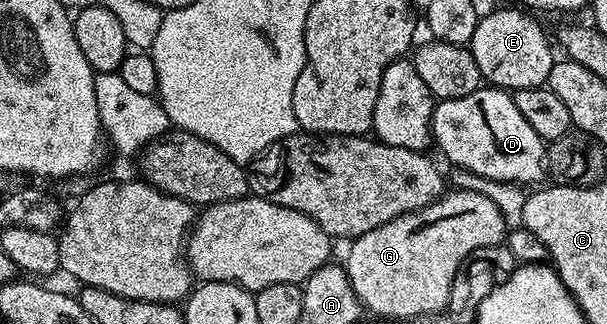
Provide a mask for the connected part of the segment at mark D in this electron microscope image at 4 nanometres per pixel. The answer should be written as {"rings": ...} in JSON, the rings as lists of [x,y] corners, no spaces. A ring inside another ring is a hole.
{"rings":[[[491,84],[470,92],[470,96],[446,98],[437,101],[432,113],[432,141],[435,149],[440,149],[453,163],[453,167],[469,170],[480,176],[486,176],[499,182],[514,182],[525,188],[540,184],[546,178],[546,143],[543,138],[530,128],[530,123],[522,112],[518,112],[518,104],[514,104],[512,94]]]}

